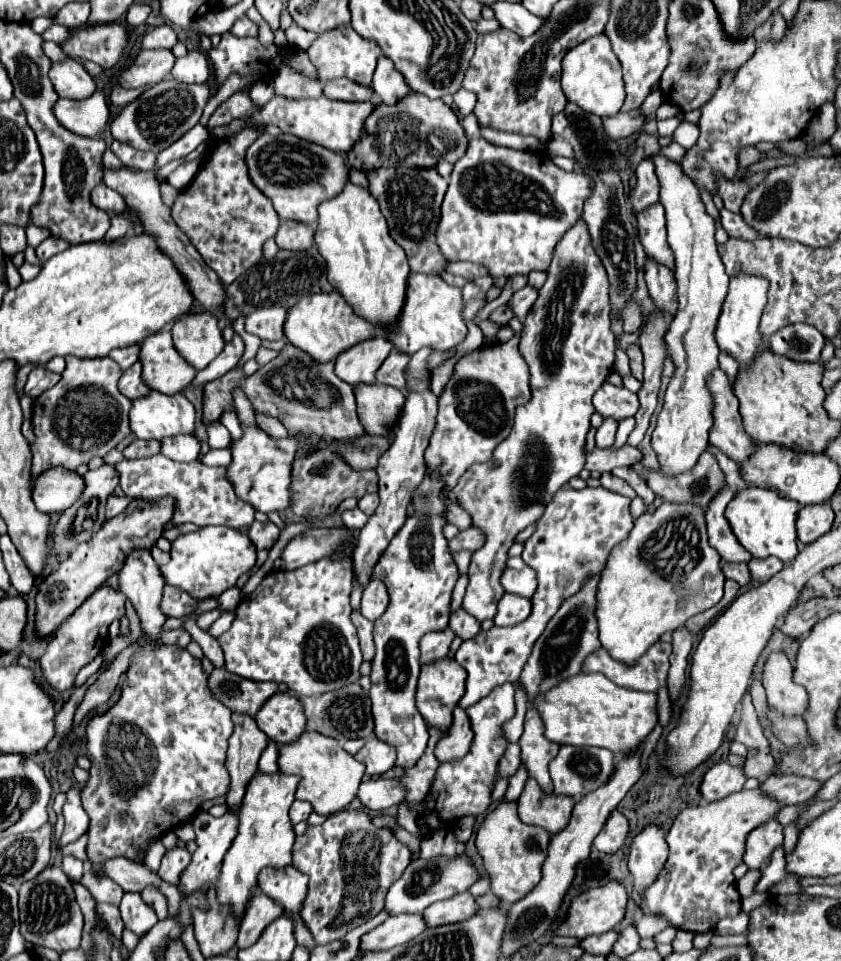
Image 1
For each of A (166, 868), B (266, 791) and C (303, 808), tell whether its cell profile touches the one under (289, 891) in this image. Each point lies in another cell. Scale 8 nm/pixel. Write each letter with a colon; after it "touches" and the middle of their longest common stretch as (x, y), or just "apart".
A: apart
B: touches (270, 867)
C: apart

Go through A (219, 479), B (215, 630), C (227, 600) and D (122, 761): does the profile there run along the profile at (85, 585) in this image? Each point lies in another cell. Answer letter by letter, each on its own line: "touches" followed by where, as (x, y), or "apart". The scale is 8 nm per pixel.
A: touches (157, 502)
B: apart
C: apart
D: touches (129, 552)

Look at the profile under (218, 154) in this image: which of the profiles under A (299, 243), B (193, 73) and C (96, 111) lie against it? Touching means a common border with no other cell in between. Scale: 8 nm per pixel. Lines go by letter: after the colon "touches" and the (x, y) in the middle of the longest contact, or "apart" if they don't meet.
A: touches (277, 229)
B: apart
C: apart

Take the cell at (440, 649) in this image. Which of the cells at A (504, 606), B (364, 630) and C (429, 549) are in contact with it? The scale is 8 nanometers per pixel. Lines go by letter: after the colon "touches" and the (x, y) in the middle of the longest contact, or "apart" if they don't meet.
A: apart
B: apart
C: touches (421, 639)

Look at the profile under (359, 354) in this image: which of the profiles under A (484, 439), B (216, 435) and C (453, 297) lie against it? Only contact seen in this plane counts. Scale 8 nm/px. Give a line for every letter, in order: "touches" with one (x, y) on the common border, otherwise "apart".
A: apart
B: apart
C: touches (387, 338)

